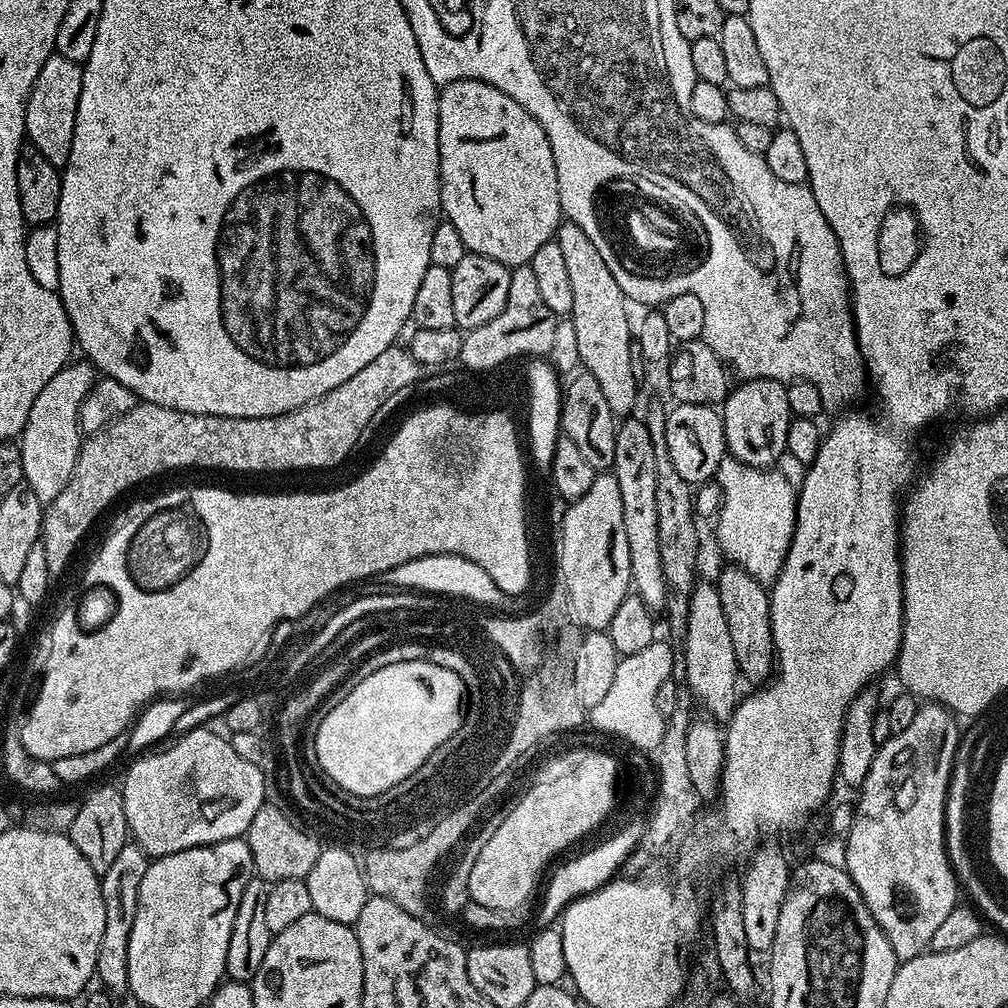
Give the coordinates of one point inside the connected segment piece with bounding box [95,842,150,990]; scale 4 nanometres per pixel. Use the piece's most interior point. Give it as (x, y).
(119, 885)

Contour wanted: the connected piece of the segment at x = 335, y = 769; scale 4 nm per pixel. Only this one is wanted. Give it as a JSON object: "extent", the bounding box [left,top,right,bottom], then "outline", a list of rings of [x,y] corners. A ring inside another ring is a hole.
{"extent":[316,660,466,796],"outline":[[[425,660],[382,666],[382,670],[374,670],[370,678],[362,678],[334,710],[321,715],[321,726],[316,734],[318,766],[326,770],[337,789],[355,796],[381,796],[390,786],[398,786],[398,782],[414,774],[434,750],[455,734],[465,700],[466,687],[462,678],[454,674],[454,670],[446,670],[446,666],[434,666],[434,662]]]}

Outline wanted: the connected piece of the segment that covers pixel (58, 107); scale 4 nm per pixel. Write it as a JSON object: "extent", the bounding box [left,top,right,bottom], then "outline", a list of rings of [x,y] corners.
{"extent":[24,54,83,169],"outline":[[[53,54],[46,58],[46,66],[38,70],[32,92],[28,96],[24,130],[27,143],[33,144],[53,166],[63,169],[70,158],[70,142],[74,138],[74,122],[78,114],[78,98],[82,94],[83,67],[70,58]]]}

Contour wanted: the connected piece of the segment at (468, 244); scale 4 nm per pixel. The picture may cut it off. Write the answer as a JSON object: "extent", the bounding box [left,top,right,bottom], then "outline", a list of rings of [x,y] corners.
{"extent":[438,80,562,269],"outline":[[[459,80],[453,84],[445,84],[439,89],[440,109],[438,110],[438,146],[440,147],[440,207],[447,223],[458,230],[465,249],[479,256],[494,258],[494,262],[507,264],[509,269],[519,268],[522,264],[531,264],[536,251],[546,242],[553,239],[557,228],[562,223],[560,211],[560,195],[558,194],[558,174],[554,166],[554,154],[550,142],[546,138],[546,130],[540,123],[520,105],[517,100],[510,98],[502,90],[490,86],[481,80]]]}

